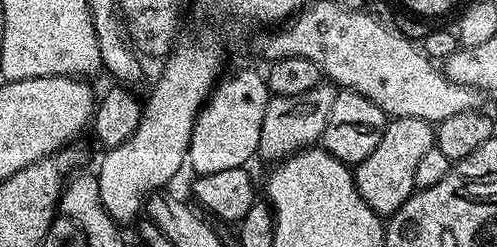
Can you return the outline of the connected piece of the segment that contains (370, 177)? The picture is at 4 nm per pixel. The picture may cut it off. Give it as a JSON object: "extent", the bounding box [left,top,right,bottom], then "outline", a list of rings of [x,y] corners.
{"extent":[355,116,436,218],"outline":[[[397,116],[389,119],[388,129],[384,131],[382,142],[374,146],[370,158],[355,165],[356,189],[358,194],[381,218],[394,215],[402,205],[417,191],[414,173],[422,162],[426,150],[433,148],[436,142],[436,129],[422,118],[402,118]]]}

